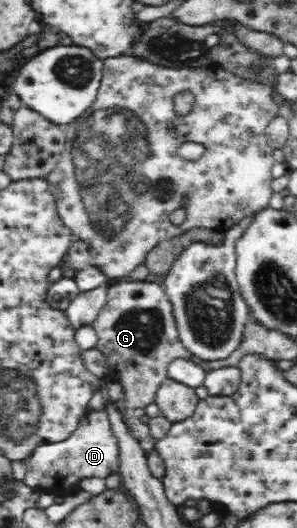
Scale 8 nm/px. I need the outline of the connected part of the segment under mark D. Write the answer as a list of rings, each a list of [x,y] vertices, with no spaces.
[[[100,410],[86,415],[69,439],[36,447],[30,456],[24,459],[24,463],[27,469],[24,482],[29,487],[47,494],[51,489],[57,489],[55,493],[71,491],[82,479],[105,479],[116,473],[119,467],[119,448],[107,412]]]

